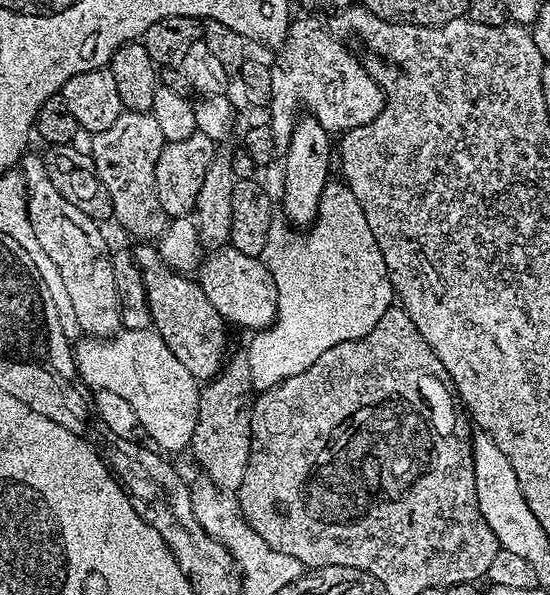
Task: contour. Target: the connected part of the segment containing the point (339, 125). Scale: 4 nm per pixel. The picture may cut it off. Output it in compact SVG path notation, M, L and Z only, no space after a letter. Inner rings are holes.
M300 16L291 21L288 26L288 33L284 39L284 43L279 45L278 52L280 52L280 57L277 58L276 64L271 65L272 70L272 102L270 105L270 113L272 112L272 117L267 117L266 123L270 126L270 130L274 134L274 146L276 147L277 153L283 154L288 150L288 143L290 142L290 134L292 133L292 128L296 125L298 119L298 113L301 111L300 104L306 110L307 115L314 117L316 121L319 122L324 129L329 134L343 134L350 128L357 128L363 124L368 124L378 116L380 111L384 109L384 93L381 92L380 88L374 82L374 78L370 78L370 74L365 70L362 63L361 57L357 55L355 51L350 50L349 45L345 44L344 41L336 39L332 35L331 31L327 27L320 28L320 24L312 16Z

